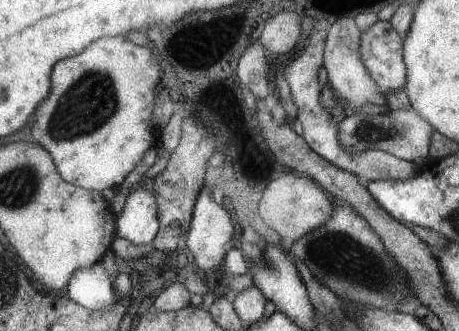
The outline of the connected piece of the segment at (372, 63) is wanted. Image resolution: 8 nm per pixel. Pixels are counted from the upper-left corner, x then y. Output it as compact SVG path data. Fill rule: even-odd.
M377 20L369 29L360 32L360 56L368 69L373 81L382 90L385 97L389 93L405 89L407 79L407 69L405 62L405 37L403 37L389 20Z

